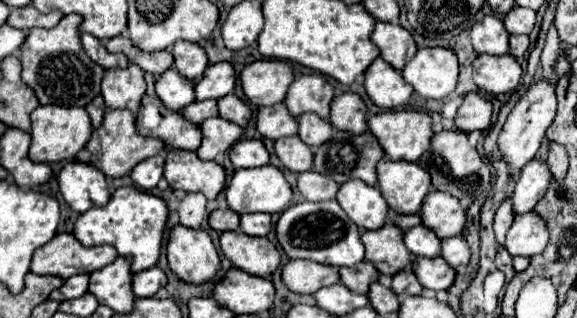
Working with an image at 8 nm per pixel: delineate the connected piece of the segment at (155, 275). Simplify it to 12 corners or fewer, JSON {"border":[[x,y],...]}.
{"border":[[158,266],[132,274],[132,292],[150,298],[166,286]]}

